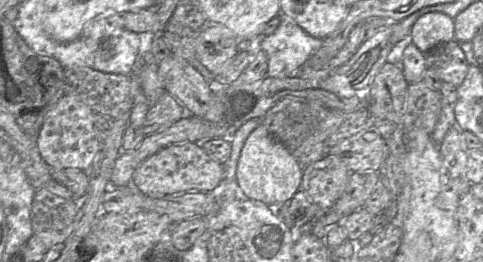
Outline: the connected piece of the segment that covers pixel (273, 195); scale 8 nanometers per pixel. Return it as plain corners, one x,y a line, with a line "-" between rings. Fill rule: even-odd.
261,123
247,137
238,160
236,181
240,192
251,200
269,204
289,203
300,190
303,168
285,145

